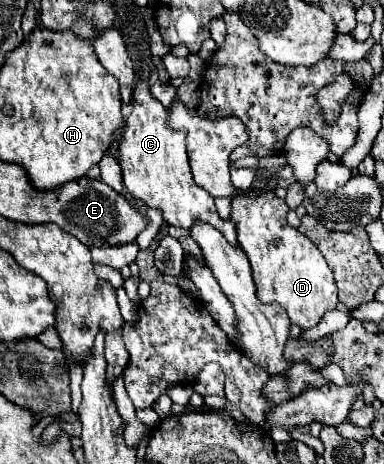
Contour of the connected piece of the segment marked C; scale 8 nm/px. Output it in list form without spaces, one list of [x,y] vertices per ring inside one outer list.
[[[141,70],[141,82],[133,92],[133,110],[127,118],[119,144],[119,162],[123,166],[125,188],[133,198],[141,198],[151,208],[161,210],[167,224],[189,230],[195,222],[207,222],[217,228],[231,246],[239,246],[235,224],[231,220],[223,220],[215,210],[213,196],[193,182],[183,132],[167,130],[167,108],[151,96],[147,76],[149,70]]]

